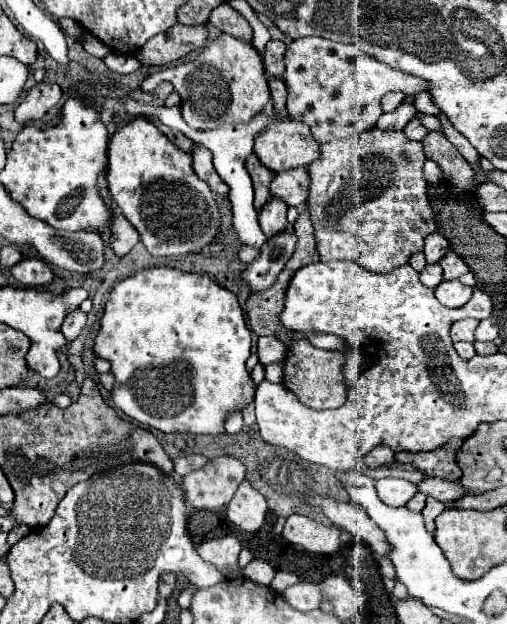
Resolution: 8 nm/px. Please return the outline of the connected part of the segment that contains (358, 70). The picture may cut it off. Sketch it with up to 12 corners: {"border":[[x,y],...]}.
{"border":[[292,41],[288,117],[318,143],[372,129],[390,91],[426,91],[352,43]]}

